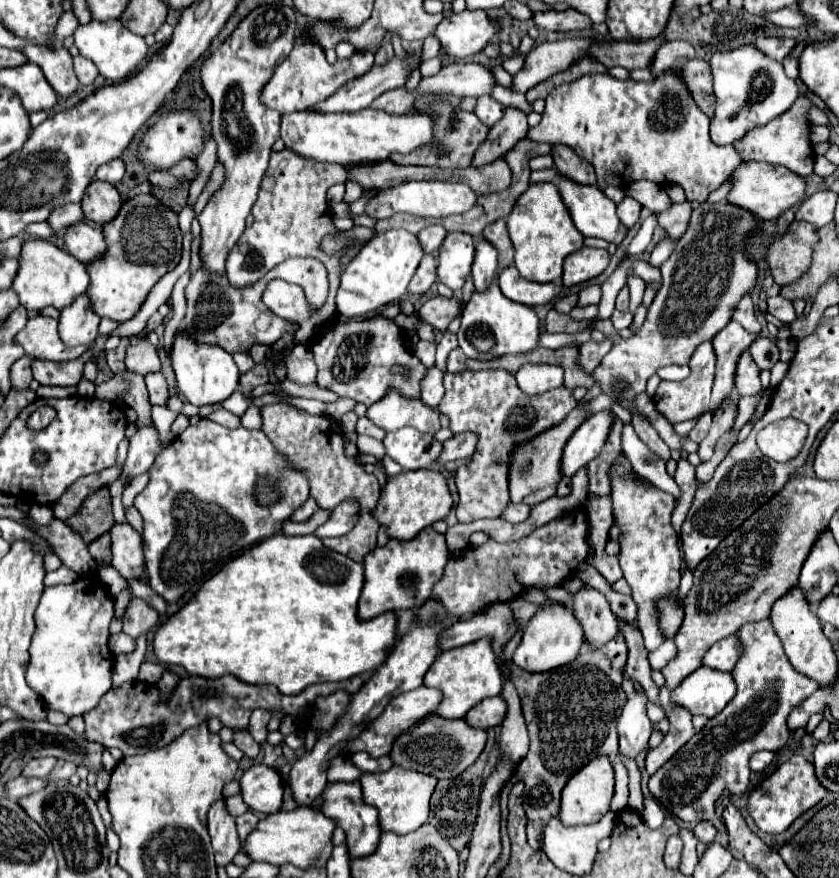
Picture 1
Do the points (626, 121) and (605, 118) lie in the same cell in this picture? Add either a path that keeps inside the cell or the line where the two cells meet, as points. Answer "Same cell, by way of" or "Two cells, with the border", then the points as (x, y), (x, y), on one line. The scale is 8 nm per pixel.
Same cell, by way of (612, 117)

